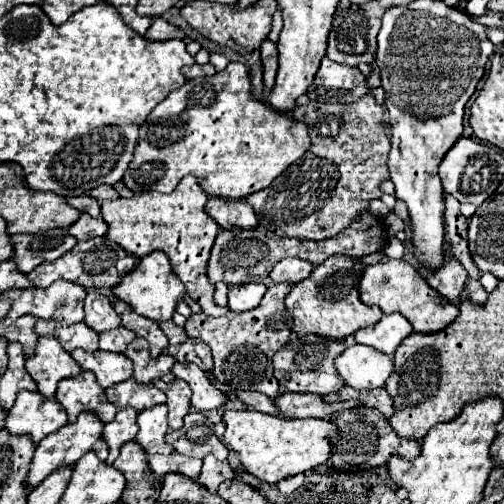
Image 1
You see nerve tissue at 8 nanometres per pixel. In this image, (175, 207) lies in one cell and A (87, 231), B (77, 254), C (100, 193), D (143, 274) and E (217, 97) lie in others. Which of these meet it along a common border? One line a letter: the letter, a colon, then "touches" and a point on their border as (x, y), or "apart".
A: touches (106, 224)
B: touches (121, 247)
C: touches (109, 199)
D: touches (170, 266)
E: touches (176, 185)

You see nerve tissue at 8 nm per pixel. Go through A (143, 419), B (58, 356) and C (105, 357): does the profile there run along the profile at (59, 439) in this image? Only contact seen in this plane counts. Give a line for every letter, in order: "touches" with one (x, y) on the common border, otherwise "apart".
A: apart
B: apart
C: apart

